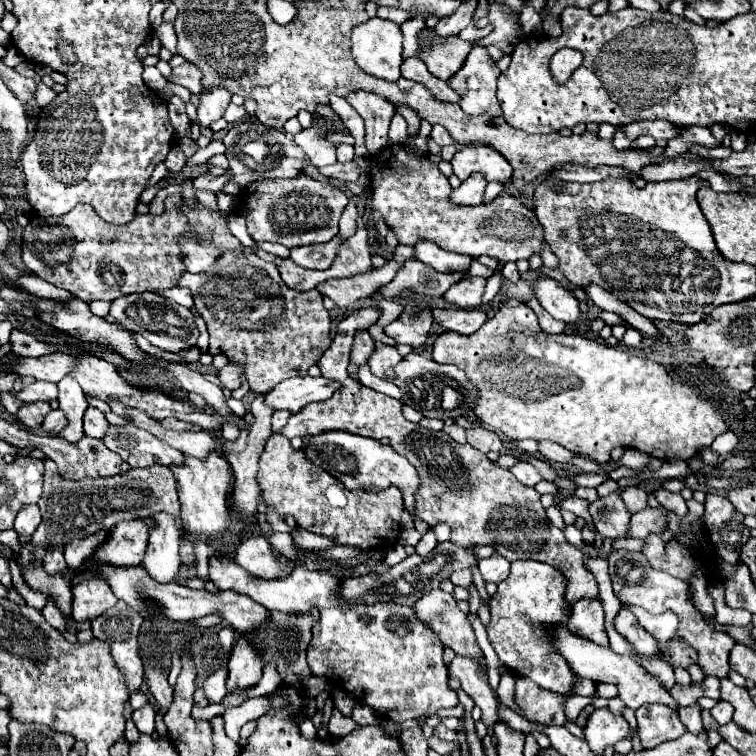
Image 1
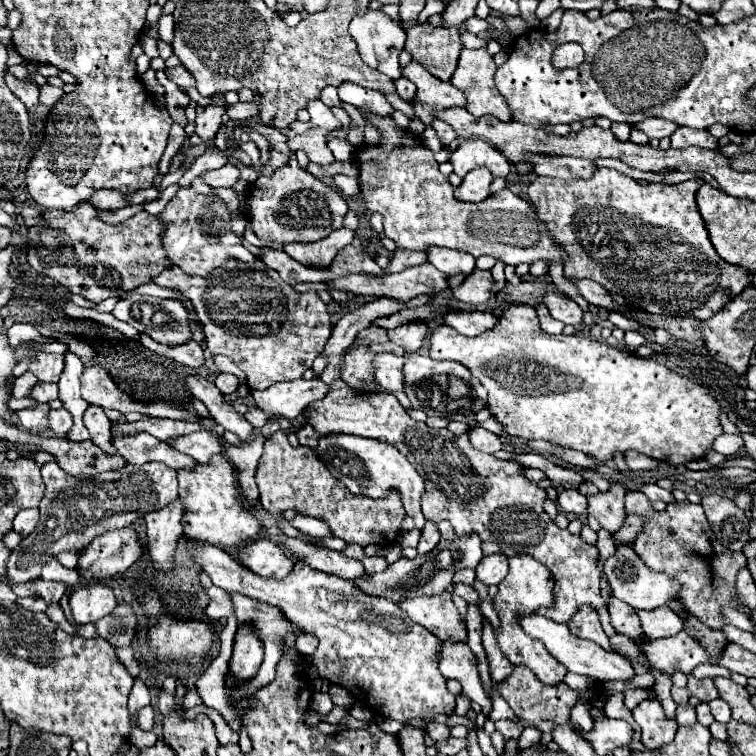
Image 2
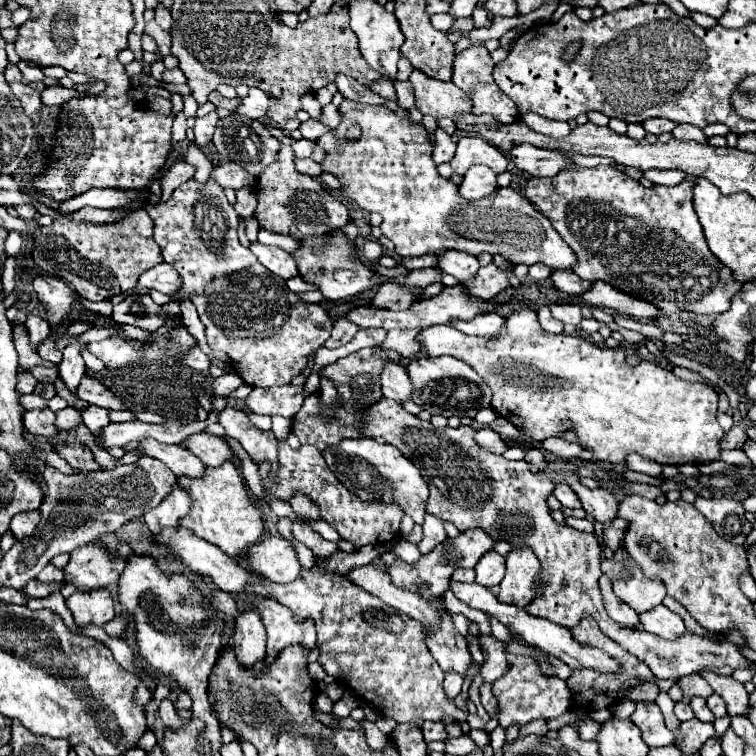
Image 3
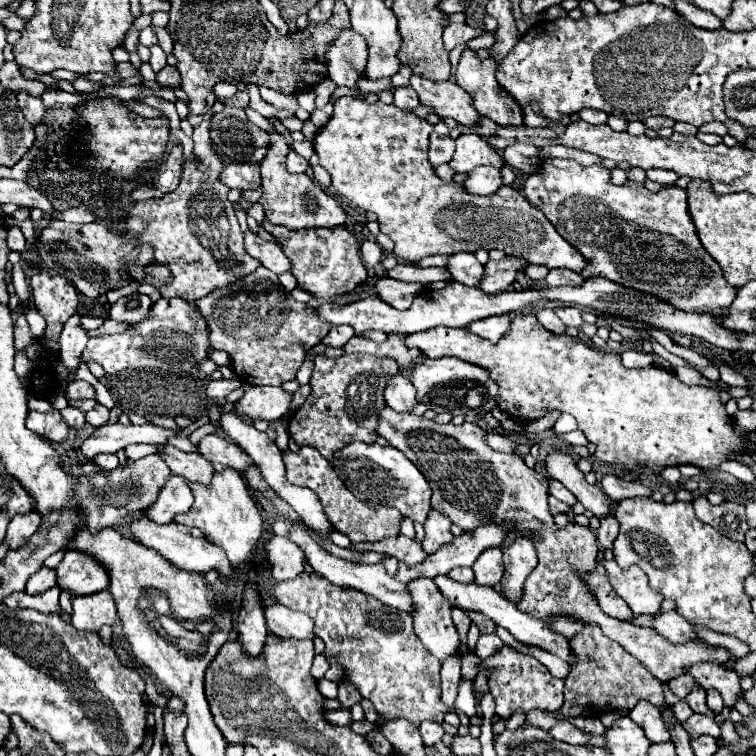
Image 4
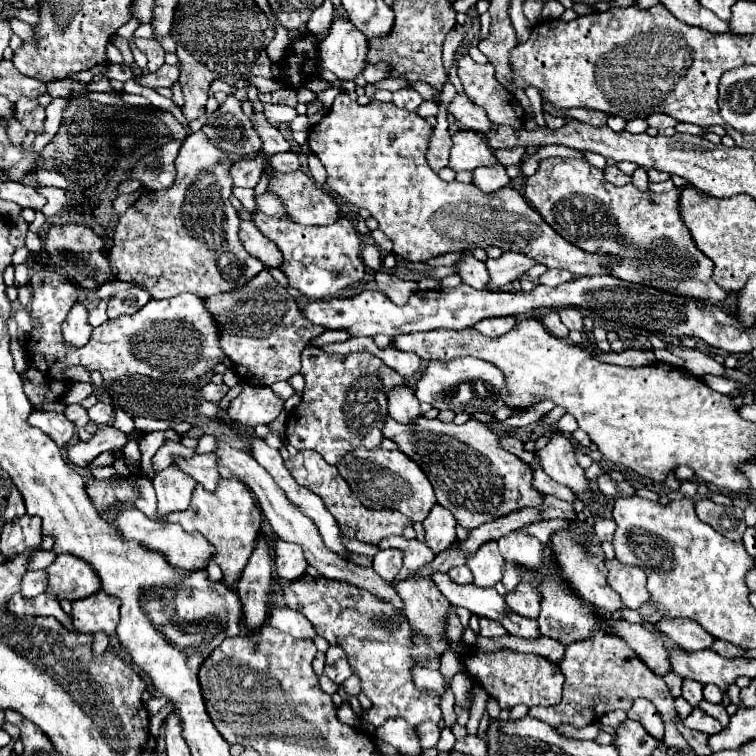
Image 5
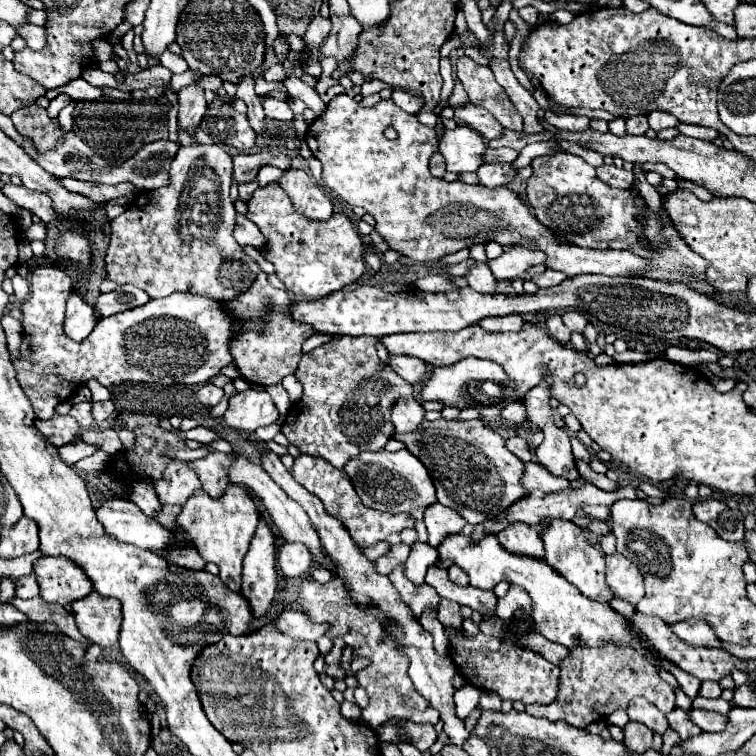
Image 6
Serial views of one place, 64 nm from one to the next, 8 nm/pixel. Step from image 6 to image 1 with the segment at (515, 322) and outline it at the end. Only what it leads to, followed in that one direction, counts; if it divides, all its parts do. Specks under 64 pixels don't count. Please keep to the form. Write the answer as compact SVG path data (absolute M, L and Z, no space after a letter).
M434 310L434 318L436 322L444 328L444 330L452 330L464 336L474 334L486 320L488 314L484 310Z

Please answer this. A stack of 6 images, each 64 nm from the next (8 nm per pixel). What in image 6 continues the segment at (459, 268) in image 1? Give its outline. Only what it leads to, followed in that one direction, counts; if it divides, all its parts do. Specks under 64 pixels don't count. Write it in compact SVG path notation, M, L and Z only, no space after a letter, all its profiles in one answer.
M474 262L470 270L464 274L470 288L482 292L482 294L496 294L496 280L492 278L492 272L488 270L486 262Z

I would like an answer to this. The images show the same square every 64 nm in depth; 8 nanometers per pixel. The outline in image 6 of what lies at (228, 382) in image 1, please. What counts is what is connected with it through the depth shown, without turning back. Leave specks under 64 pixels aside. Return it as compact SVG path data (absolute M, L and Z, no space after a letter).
M208 382L208 384L204 384L204 386L196 392L196 396L198 396L198 400L200 400L202 404L206 404L206 406L216 406L216 404L220 402L220 398L224 396L224 390L218 388L218 386L214 386L212 382Z

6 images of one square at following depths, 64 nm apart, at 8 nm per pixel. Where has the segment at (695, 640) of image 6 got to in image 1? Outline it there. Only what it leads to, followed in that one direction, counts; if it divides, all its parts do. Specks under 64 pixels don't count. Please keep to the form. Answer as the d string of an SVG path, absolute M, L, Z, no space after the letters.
M626 606L634 616L636 620L640 622L640 626L644 626L650 634L654 634L658 638L658 642L668 642L674 638L676 634L676 626L678 626L678 618L674 614L648 614L644 608L638 608L638 606Z

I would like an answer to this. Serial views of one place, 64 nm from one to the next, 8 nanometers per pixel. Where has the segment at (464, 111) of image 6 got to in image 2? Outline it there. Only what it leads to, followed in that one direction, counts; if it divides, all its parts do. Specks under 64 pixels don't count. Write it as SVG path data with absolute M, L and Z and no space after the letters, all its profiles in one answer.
M410 62L402 74L412 80L418 88L418 102L414 104L416 108L416 116L424 122L424 126L428 126L434 120L434 112L436 110L446 110L448 106L462 106L464 108L464 94L460 94L460 90L456 90L450 82L442 82L438 78L434 78L422 64L418 62Z

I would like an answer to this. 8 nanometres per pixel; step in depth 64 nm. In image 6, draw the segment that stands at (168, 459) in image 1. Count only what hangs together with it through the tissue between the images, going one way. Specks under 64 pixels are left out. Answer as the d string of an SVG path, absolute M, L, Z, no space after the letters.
M210 452L200 460L188 462L188 468L196 472L198 480L202 482L202 488L212 498L218 498L224 492L224 486L228 486L228 480L224 478L224 470L228 468L228 454Z

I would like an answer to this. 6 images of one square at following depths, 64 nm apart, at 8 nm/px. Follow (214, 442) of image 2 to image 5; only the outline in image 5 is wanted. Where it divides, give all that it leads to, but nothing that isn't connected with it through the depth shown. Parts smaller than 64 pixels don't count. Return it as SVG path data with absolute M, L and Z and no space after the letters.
M218 442L218 448L216 448L214 454L216 454L216 458L218 458L218 472L220 472L220 476L226 476L226 478L232 478L232 476L234 476L234 478L240 478L244 484L248 484L250 490L254 492L254 496L256 496L256 500L258 500L258 504L260 504L264 516L268 518L270 526L274 528L274 532L276 532L280 538L284 538L286 542L294 542L294 544L302 546L308 564L314 566L314 568L320 572L320 576L324 576L324 578L328 578L328 580L346 582L346 584L352 584L352 586L362 588L362 590L368 590L368 592L370 592L372 596L376 596L378 600L390 602L390 604L392 604L394 608L398 608L398 610L404 608L404 602L402 602L402 598L398 596L398 592L396 592L396 588L392 586L392 582L382 580L382 578L374 572L374 568L356 566L356 564L352 564L352 562L340 558L336 552L328 550L328 548L324 546L324 542L322 542L322 538L320 538L318 528L314 526L314 522L312 522L310 518L306 518L294 504L290 504L290 502L286 500L284 492L274 484L272 476L270 476L248 452L244 452L244 450L234 450L232 446L228 446L228 444L224 444L224 442Z

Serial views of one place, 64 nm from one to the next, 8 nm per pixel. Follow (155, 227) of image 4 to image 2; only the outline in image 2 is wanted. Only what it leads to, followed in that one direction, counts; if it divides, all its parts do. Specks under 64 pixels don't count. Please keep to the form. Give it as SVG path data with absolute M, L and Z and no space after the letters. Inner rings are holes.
M216 94L212 98L212 102L204 108L202 114L196 116L196 134L208 142L216 136L220 124L222 124L222 114L226 112L226 100L224 100L224 94ZM180 188L176 192L176 196L168 202L166 210L160 214L160 218L164 218L164 222L168 222L168 234L164 234L164 248L168 250L168 258L172 258L172 262L176 266L180 266L186 274L192 276L204 276L204 274L212 274L214 268L222 266L230 256L240 258L240 262L254 262L256 258L242 246L242 240L230 230L230 212L226 210L226 204L214 194L214 196L202 196L196 194L192 188Z

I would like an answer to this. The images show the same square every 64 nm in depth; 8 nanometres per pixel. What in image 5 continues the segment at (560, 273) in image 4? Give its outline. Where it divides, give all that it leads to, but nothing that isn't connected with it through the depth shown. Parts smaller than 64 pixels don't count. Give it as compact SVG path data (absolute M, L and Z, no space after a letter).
M548 270L546 274L540 276L538 282L544 286L558 286L558 284L564 284L570 280L574 280L574 274L568 274L566 270Z

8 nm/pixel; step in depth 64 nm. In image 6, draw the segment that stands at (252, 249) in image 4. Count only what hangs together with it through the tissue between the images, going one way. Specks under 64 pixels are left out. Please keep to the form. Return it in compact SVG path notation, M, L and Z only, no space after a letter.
M240 216L236 218L236 230L234 230L234 238L240 246L252 246L256 250L266 250L266 238L262 236L262 232L246 218Z

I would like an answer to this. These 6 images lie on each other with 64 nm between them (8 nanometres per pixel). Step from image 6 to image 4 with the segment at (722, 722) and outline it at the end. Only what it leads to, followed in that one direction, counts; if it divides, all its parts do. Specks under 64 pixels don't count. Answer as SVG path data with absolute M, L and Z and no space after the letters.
M692 714L692 718L682 722L682 726L692 738L698 738L702 734L710 734L714 738L720 736L720 728L714 722L714 718L704 718L704 714Z

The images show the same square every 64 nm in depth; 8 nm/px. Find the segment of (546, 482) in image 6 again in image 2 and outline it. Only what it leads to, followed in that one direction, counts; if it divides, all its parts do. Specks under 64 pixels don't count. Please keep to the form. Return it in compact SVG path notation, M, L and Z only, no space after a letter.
M564 490L560 492L558 496L558 506L564 510L564 512L574 512L574 514L582 514L586 516L586 496L582 496L578 490Z

